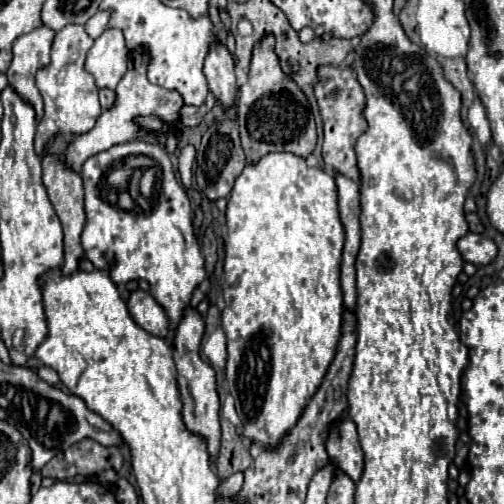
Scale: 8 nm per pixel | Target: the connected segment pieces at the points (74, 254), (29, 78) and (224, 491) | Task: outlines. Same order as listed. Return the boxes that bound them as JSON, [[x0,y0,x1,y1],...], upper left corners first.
[[43,156,85,274],[5,26,55,118],[219,472,243,498]]

